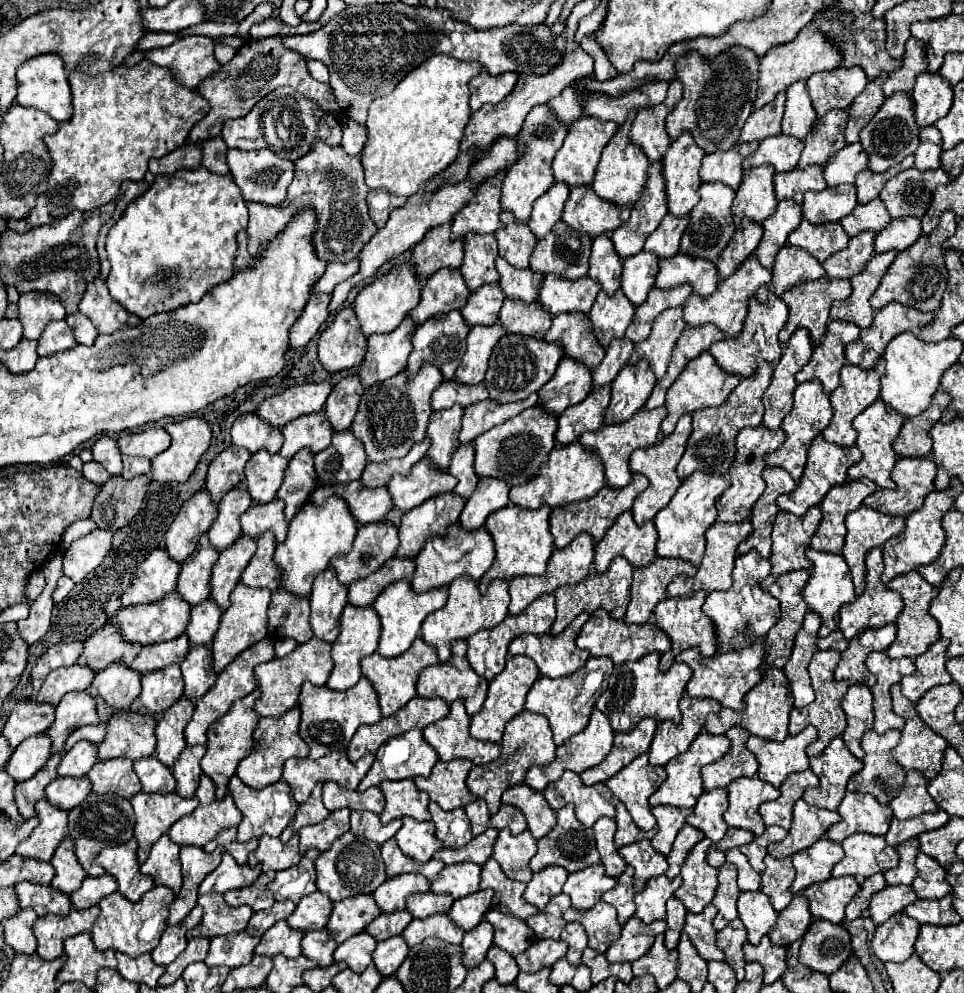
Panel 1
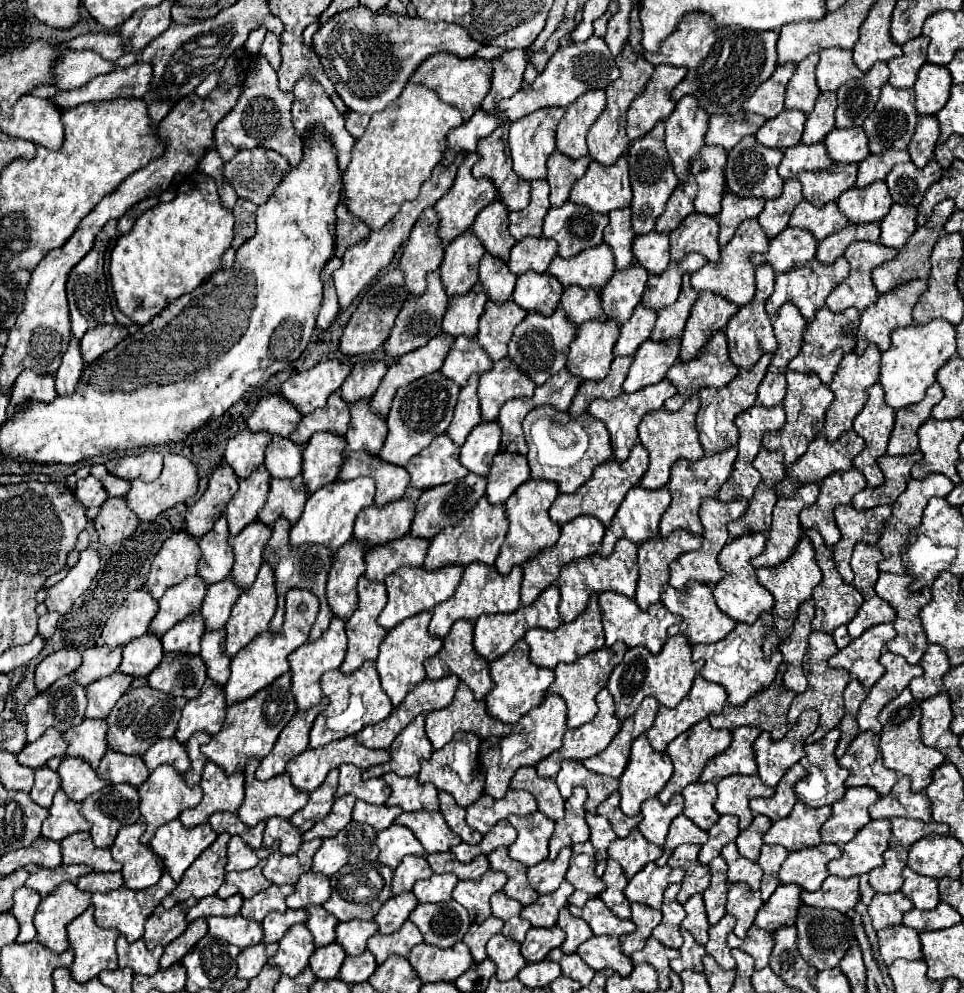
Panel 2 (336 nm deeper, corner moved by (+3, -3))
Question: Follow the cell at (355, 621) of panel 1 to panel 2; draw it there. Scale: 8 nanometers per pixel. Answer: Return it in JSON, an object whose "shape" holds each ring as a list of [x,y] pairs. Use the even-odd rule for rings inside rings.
{"shape":[[[361,577],[359,583],[357,583],[357,609],[355,609],[355,613],[349,617],[349,621],[345,623],[347,639],[349,639],[349,649],[347,649],[347,655],[345,655],[345,663],[339,667],[341,673],[353,673],[353,671],[357,671],[365,661],[377,657],[377,649],[379,649],[381,641],[383,641],[385,635],[387,635],[387,631],[377,623],[377,615],[381,613],[381,609],[385,607],[385,603],[387,603],[385,585]]]}

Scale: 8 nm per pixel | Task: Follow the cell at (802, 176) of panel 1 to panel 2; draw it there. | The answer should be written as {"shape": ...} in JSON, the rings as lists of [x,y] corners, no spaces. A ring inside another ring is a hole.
{"shape":[[[799,143],[797,147],[785,151],[783,161],[779,165],[779,177],[783,181],[795,179],[799,171],[819,171],[827,167],[831,167],[831,161],[827,159],[827,151],[823,143],[815,143],[815,145]]]}

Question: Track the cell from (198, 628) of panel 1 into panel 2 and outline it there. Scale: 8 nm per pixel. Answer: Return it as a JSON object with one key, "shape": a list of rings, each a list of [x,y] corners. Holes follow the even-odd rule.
{"shape":[[[223,579],[207,587],[207,595],[201,607],[201,615],[207,631],[223,629],[223,625],[229,619],[231,607],[235,605],[239,595],[241,595],[241,589],[231,579]]]}

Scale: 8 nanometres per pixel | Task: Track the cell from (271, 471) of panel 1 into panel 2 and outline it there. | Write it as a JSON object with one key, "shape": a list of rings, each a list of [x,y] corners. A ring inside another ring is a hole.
{"shape":[[[275,435],[265,451],[265,467],[273,479],[291,479],[301,473],[303,445]]]}

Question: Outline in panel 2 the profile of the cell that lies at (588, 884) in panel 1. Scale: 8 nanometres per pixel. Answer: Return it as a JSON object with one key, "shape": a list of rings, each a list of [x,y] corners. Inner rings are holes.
{"shape":[[[589,841],[573,847],[567,881],[575,887],[569,905],[583,907],[589,899],[599,897],[605,891],[605,883],[595,875],[595,851]]]}

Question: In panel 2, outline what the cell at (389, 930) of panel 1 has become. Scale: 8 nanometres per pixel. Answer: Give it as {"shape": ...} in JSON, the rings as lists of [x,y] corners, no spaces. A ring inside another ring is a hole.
{"shape":[[[401,893],[391,897],[387,903],[383,903],[379,913],[373,917],[373,921],[379,927],[379,933],[385,935],[397,931],[415,907],[417,907],[417,899],[413,893]]]}

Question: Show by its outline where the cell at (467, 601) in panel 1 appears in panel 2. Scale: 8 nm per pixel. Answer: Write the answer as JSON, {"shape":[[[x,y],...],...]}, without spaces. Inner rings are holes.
{"shape":[[[471,563],[469,567],[465,567],[465,573],[461,577],[459,587],[455,589],[453,597],[435,605],[433,607],[433,619],[429,623],[429,633],[433,637],[443,639],[451,625],[459,619],[467,619],[467,621],[477,621],[481,615],[491,615],[491,613],[513,613],[519,609],[521,601],[519,601],[519,587],[521,587],[521,577],[523,571],[519,565],[515,565],[511,569],[509,575],[499,575],[495,567],[485,565],[485,563]]]}

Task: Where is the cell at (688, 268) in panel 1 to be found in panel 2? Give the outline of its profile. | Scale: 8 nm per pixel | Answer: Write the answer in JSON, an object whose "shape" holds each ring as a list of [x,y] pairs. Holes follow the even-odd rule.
{"shape":[[[691,213],[679,229],[669,235],[671,241],[671,263],[679,263],[687,253],[699,253],[707,263],[719,263],[717,245],[719,225],[713,217]]]}

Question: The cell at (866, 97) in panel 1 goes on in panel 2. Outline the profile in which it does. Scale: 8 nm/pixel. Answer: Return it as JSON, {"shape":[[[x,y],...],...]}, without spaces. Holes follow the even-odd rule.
{"shape":[[[875,63],[863,77],[851,79],[837,89],[837,127],[861,127],[867,115],[873,111],[881,87],[889,79],[889,69],[885,63]]]}

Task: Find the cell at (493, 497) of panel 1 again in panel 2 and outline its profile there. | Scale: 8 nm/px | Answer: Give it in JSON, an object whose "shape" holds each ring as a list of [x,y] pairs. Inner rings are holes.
{"shape":[[[497,453],[487,475],[487,501],[493,505],[505,503],[515,489],[529,479],[527,459],[517,453]]]}

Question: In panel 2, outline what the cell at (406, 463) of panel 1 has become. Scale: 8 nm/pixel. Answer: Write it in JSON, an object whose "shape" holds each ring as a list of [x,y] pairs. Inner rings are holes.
{"shape":[[[439,371],[401,387],[387,415],[389,433],[385,437],[383,449],[379,451],[379,459],[385,463],[405,467],[411,461],[411,457],[421,453],[435,437],[447,431],[457,403],[457,395],[459,395],[459,387],[451,379],[443,377]]]}

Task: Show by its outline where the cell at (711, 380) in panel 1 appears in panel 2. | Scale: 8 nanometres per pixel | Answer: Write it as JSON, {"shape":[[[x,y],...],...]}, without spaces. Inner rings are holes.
{"shape":[[[719,331],[717,335],[713,335],[713,337],[709,339],[709,343],[701,349],[701,353],[699,353],[695,359],[687,361],[687,363],[675,363],[675,365],[667,371],[667,379],[677,387],[677,393],[675,393],[675,397],[671,397],[671,399],[665,401],[663,409],[665,409],[665,411],[677,411],[691,395],[697,395],[699,389],[703,389],[703,387],[721,389],[723,385],[731,383],[731,381],[737,377],[737,373],[739,373],[739,369],[731,363],[729,353],[727,353],[727,337],[725,337],[723,331]]]}

